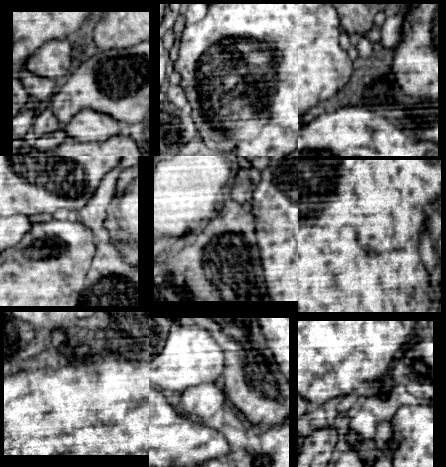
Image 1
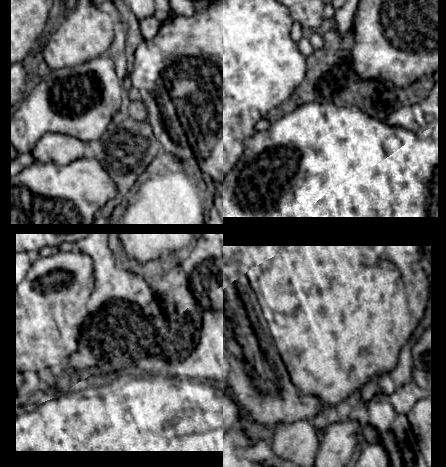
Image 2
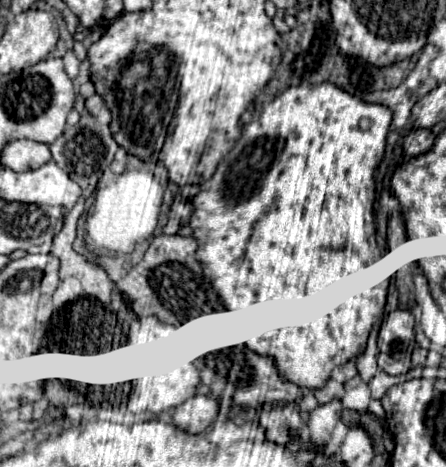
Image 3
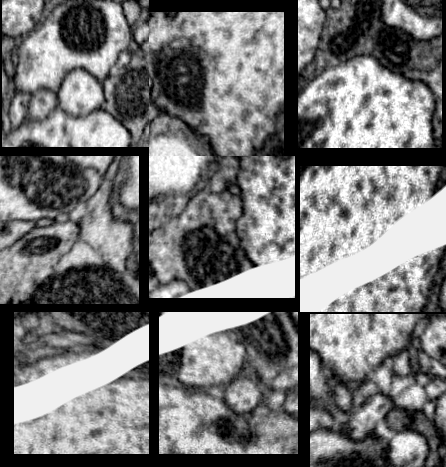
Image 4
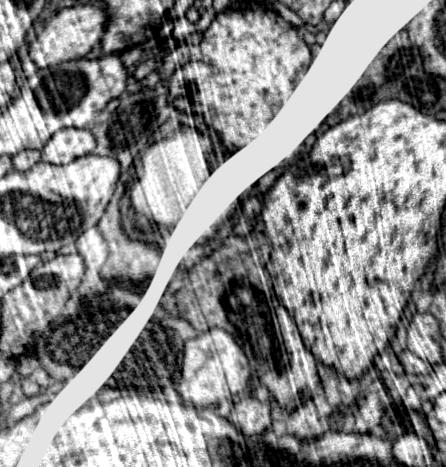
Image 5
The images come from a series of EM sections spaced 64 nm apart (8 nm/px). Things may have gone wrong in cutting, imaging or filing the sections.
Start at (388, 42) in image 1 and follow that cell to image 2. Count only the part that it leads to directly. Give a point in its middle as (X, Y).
(345, 16)

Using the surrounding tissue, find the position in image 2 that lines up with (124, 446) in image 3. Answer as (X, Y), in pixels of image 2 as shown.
(178, 402)

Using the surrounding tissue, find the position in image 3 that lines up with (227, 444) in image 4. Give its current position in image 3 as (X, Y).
(186, 460)

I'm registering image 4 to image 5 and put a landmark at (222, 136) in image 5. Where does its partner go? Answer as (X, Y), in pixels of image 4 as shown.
(219, 137)

